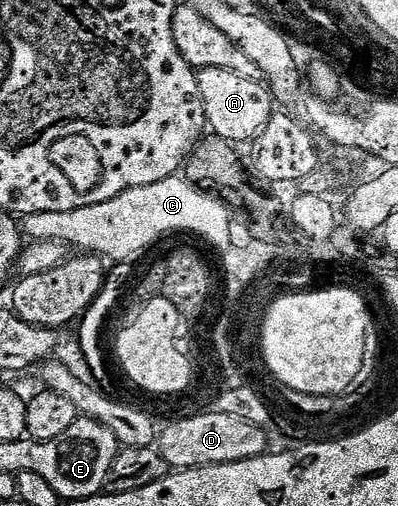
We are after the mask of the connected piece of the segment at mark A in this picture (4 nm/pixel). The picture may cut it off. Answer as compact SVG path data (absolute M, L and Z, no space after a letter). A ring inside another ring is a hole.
M208 68L197 75L207 127L217 137L235 144L253 141L274 113L273 95L269 87L259 79L238 76L227 69Z

